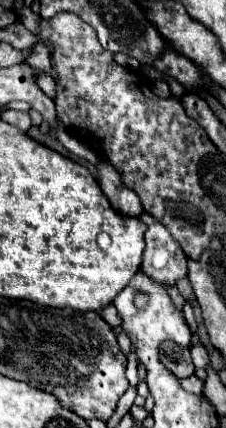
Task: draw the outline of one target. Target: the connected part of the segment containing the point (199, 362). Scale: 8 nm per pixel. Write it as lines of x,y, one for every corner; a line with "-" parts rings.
196,344
192,348
192,360
194,360
194,366
196,368
208,370
208,354
206,354
206,348
202,344

